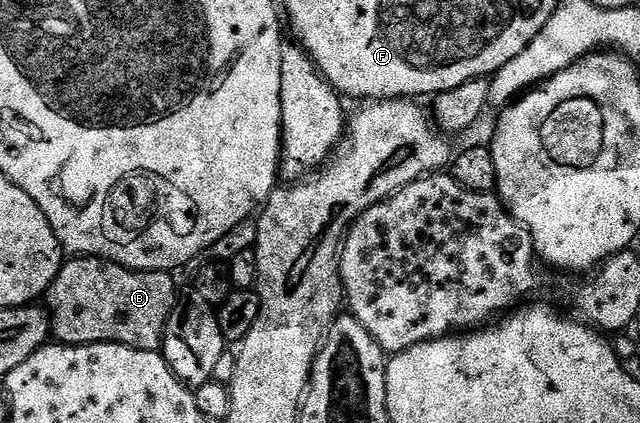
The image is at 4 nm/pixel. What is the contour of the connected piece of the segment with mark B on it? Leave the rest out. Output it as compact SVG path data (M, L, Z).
M71 257L63 261L44 295L53 337L64 346L115 342L137 350L161 351L166 321L176 301L174 277L164 270L129 270L109 258Z

